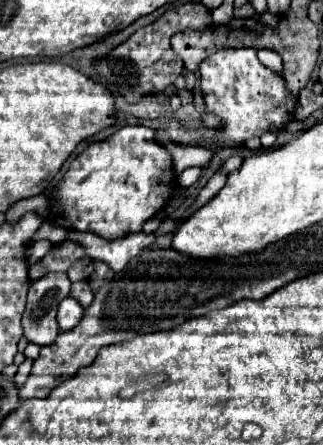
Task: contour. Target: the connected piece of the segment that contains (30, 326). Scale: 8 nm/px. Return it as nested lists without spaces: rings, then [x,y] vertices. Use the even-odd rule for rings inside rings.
[[[46,274],[38,282],[32,282],[28,290],[28,304],[22,318],[24,336],[38,344],[46,346],[56,340],[60,328],[56,320],[56,310],[60,300],[70,296],[72,282],[66,274]]]

